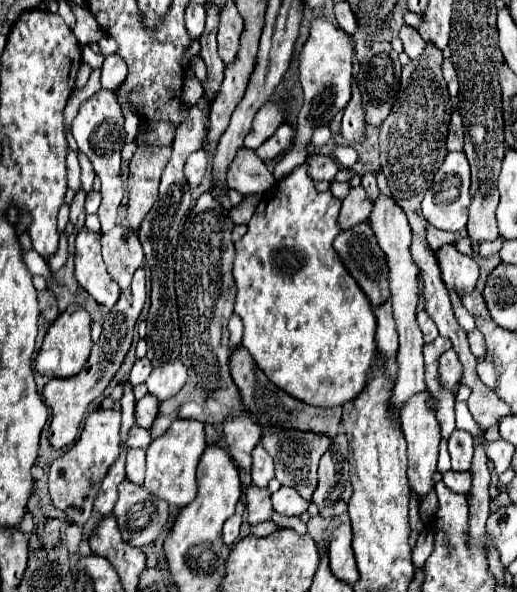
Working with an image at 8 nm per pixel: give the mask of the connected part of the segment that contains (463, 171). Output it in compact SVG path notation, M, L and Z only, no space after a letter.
M449 152L443 166L439 168L439 172L433 178L433 186L427 190L425 198L423 198L423 216L425 220L439 228L439 230L447 230L447 232L463 232L467 226L467 208L469 208L469 162L465 158L463 152Z

